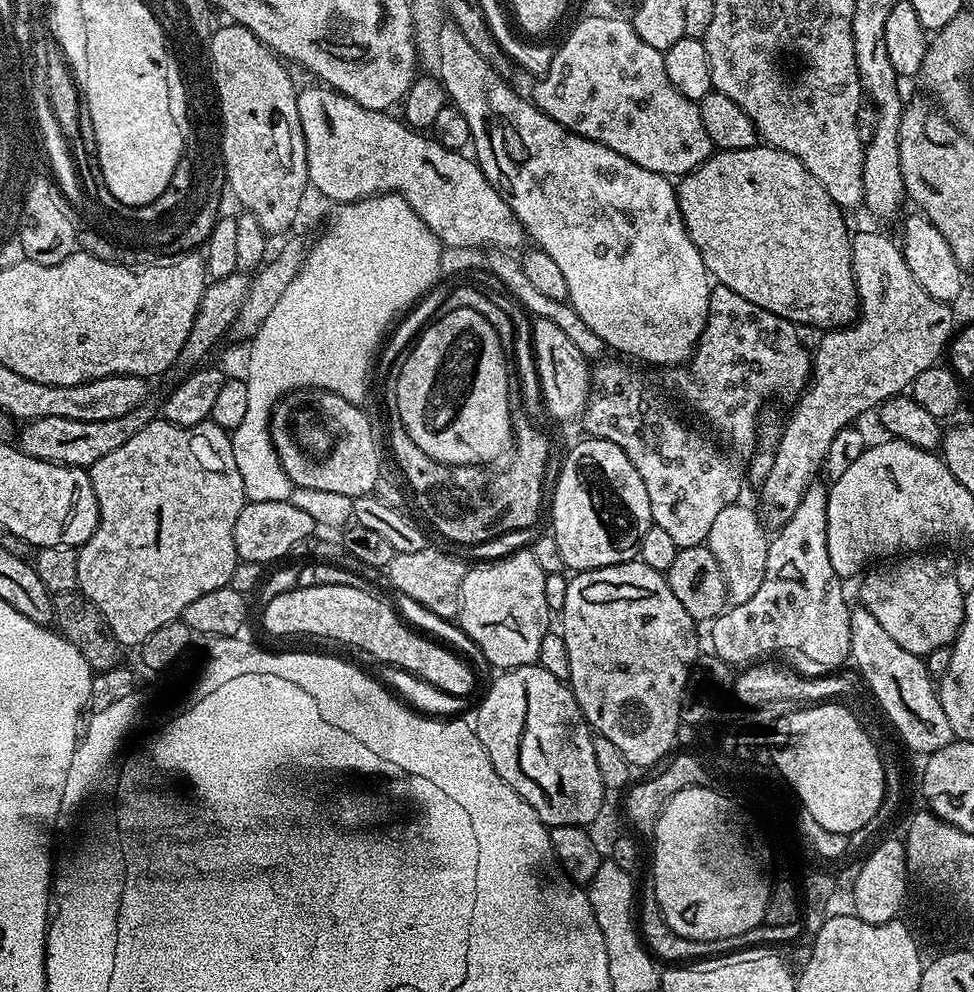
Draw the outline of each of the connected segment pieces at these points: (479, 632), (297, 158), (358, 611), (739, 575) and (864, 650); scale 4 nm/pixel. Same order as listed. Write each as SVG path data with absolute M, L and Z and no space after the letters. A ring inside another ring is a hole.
M531 550L510 553L503 559L480 562L469 567L462 578L458 625L476 643L476 648L496 667L496 670L521 668L538 661L542 638L550 631L550 613L546 606L546 573L534 562Z
M237 24L224 25L223 33L216 35L212 41L212 56L215 56L216 76L219 76L220 94L223 97L224 120L227 121L227 144L221 146L224 154L224 175L226 177L227 187L236 195L236 200L241 204L244 212L254 214L254 218L258 218L258 226L262 226L262 230L269 234L275 232L287 233L292 223L296 220L296 215L300 212L300 207L304 204L304 191L309 191L308 183L308 167L306 166L306 142L302 138L302 122L298 118L298 102L296 94L297 85L292 85L292 76L287 72L285 61L277 56L271 48L267 48L248 28L243 28Z
M310 586L309 588L289 587L289 592L280 592L264 608L264 628L276 636L296 636L305 632L308 636L325 636L328 640L337 640L340 644L349 644L352 648L361 648L369 652L384 666L410 670L410 674L418 674L418 678L426 678L438 690L446 690L446 694L454 694L465 698L476 688L476 676L472 668L460 656L455 656L448 648L419 636L408 624L400 621L400 616L384 600L372 596L371 591L354 590L351 586Z
M737 502L718 510L718 518L710 522L710 534L706 545L717 559L727 588L727 599L732 604L745 604L754 598L762 578L766 578L766 558L769 537L755 507L747 508L744 502Z
M863 606L850 611L850 650L851 663L856 663L873 698L880 703L881 710L888 715L889 722L910 751L931 754L952 743L954 737L950 722L946 722L946 710L942 710L937 681L923 659L910 654L910 650L902 650L902 646L886 634L878 618Z

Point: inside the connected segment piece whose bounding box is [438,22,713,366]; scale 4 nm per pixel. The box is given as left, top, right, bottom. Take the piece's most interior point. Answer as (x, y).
(614, 229)

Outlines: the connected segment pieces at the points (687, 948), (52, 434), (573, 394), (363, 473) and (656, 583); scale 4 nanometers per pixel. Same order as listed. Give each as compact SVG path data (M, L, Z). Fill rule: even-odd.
M652 887L643 889L642 899L638 904L638 927L644 943L647 944L649 952L657 961L663 962L691 962L694 960L707 960L710 956L729 956L731 952L740 952L743 948L758 948L761 946L780 946L783 940L792 940L799 932L802 932L799 923L790 926L770 926L762 923L754 930L746 930L746 934L734 934L734 938L710 938L699 940L698 938L686 938L678 934L664 921L660 908L656 905L656 892Z
M155 399L149 400L138 410L130 410L130 414L122 414L122 418L110 418L110 422L78 422L74 418L38 418L21 423L18 447L21 452L30 454L39 460L51 464L68 464L72 468L91 468L98 458L106 458L110 450L118 450L129 438L134 438L142 426L157 419L158 404Z
M533 319L532 345L536 369L540 375L540 392L544 396L544 406L549 417L572 420L576 416L577 419L586 403L586 393L590 387L589 361L566 338L565 331L548 320Z
M297 388L277 402L270 421L272 444L295 487L331 490L353 498L377 491L380 452L364 410L325 388Z
M639 558L575 573L566 586L562 619L566 651L570 654L567 683L593 733L610 738L633 769L659 765L677 747L676 731L682 723L680 704L684 700L688 674L701 651L696 637L697 621L692 620L682 602L674 598L667 575L650 570Z

